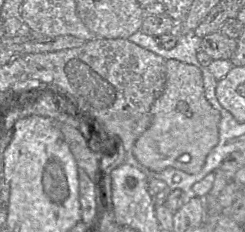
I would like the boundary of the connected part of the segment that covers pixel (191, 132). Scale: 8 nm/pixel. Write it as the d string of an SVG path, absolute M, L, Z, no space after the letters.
M176 59L167 60L164 90L151 108L150 124L134 143L132 155L142 165L155 172L175 168L187 174L197 174L201 171L209 152L218 143L220 117L219 111L214 109L205 97L201 70Z

